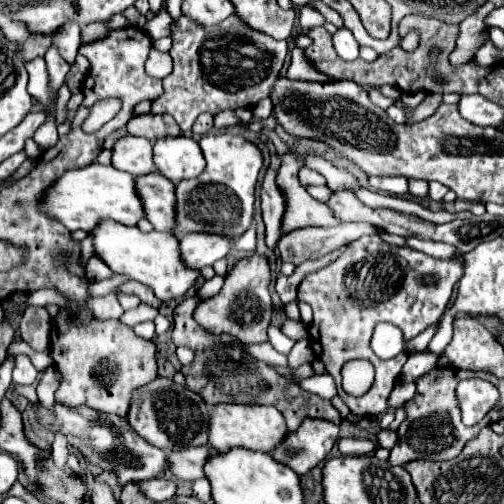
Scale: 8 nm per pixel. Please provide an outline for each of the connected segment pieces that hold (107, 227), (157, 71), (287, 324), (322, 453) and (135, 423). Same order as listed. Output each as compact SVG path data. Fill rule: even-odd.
M104 220L94 232L94 248L96 254L114 270L130 276L136 282L146 284L152 288L156 298L160 300L172 300L172 298L182 298L198 280L200 270L188 268L182 258L180 258L180 244L174 234L168 232L140 232L136 226L122 226L114 224L110 220Z
M154 46L150 48L148 62L146 62L146 72L154 78L166 78L172 68L172 58L168 52L160 52Z
M286 318L284 324L282 324L282 332L292 338L292 340L302 340L302 338L308 338L308 332L306 332L306 326L300 322L300 320L290 320Z
M304 420L298 432L290 432L290 436L272 452L272 458L290 464L290 468L302 476L326 460L338 438L340 426L326 420Z
M158 378L150 382L146 388L138 388L138 392L134 392L128 422L144 440L162 448L164 452L184 450L190 446L208 444L210 406L206 406L202 396L188 390L186 386L176 384L168 378Z

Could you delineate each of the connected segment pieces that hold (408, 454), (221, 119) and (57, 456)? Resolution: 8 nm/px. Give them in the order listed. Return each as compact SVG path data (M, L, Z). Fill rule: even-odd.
M434 368L428 374L424 374L422 378L416 380L416 396L412 400L408 400L404 404L406 410L406 418L404 422L398 426L396 434L398 434L398 442L396 446L390 450L390 464L398 464L404 466L410 460L452 460L456 458L464 444L478 436L478 432L482 430L482 426L494 422L494 420L484 420L472 428L462 424L460 412L458 412L458 404L454 398L454 390L456 384L464 378L488 378L490 374L486 372L474 372L474 370L456 370L456 368Z
M224 110L224 112L218 112L218 114L214 116L214 128L228 130L228 128L234 128L234 126L238 126L238 124L242 124L242 122L240 122L238 116L234 114L234 110Z
M56 434L56 440L52 444L52 460L56 464L56 468L66 470L66 462L68 462L68 446L66 446L66 438L62 434Z

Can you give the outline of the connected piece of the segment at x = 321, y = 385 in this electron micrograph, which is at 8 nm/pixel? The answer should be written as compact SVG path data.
M322 374L322 376L312 376L306 378L302 382L298 382L302 388L306 388L308 392L314 392L318 396L322 396L324 400L332 400L336 396L336 384L334 378L330 374Z

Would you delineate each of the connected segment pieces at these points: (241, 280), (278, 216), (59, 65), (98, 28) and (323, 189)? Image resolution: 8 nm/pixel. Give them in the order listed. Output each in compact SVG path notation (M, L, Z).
M248 256L242 258L226 276L224 288L214 298L202 300L194 312L194 320L210 328L210 332L226 332L242 340L244 344L260 344L266 342L266 328L272 316L272 300L268 292L270 284L270 266L264 256Z
M270 166L264 182L262 182L262 216L264 216L264 224L266 224L266 246L270 250L276 250L278 240L284 236L282 232L282 218L286 212L286 196L280 190L280 186L276 184L276 174L278 168Z
M50 46L44 58L46 58L48 76L50 76L50 88L58 94L58 90L66 84L66 74L68 74L70 66L60 56L60 52L58 52L56 46Z
M88 24L82 28L82 42L86 40L98 40L98 36L106 36L108 28L104 24Z
M308 186L306 190L310 192L312 198L316 198L316 200L320 200L320 202L328 202L330 196L332 196L332 190L330 190L328 186Z

